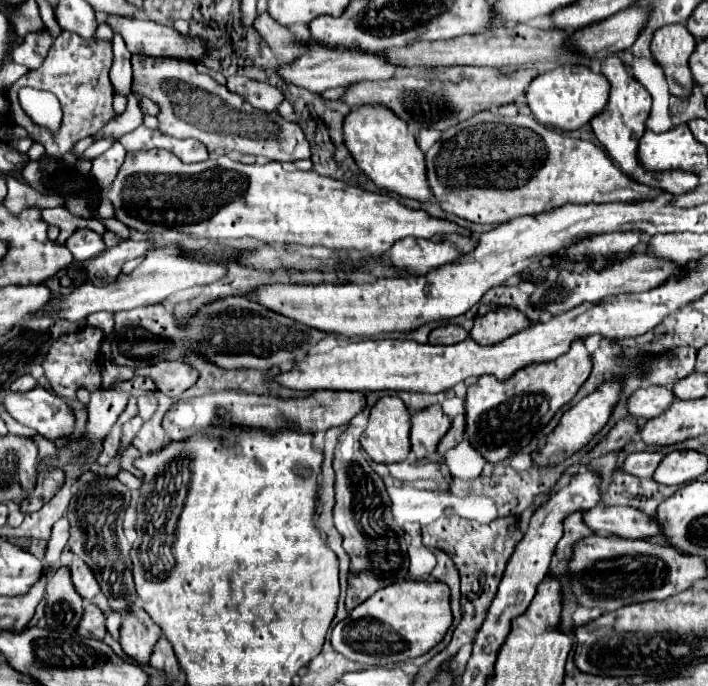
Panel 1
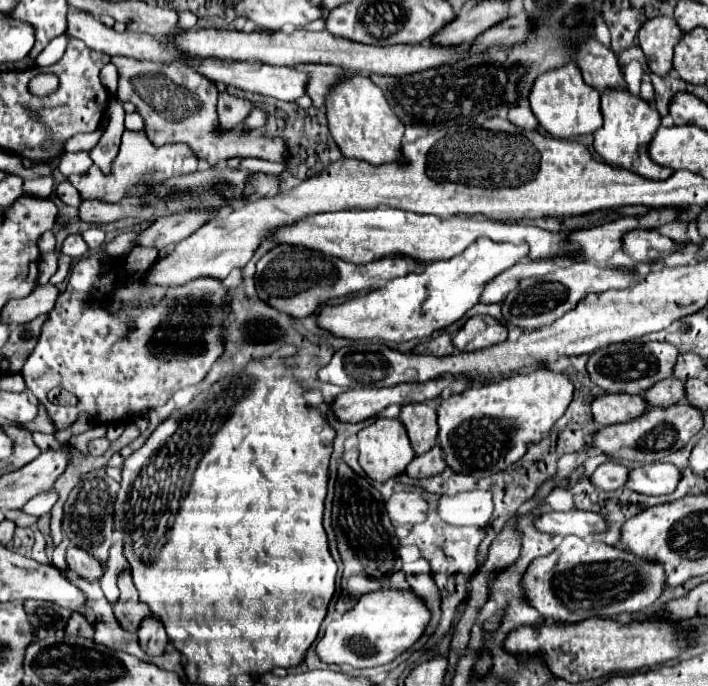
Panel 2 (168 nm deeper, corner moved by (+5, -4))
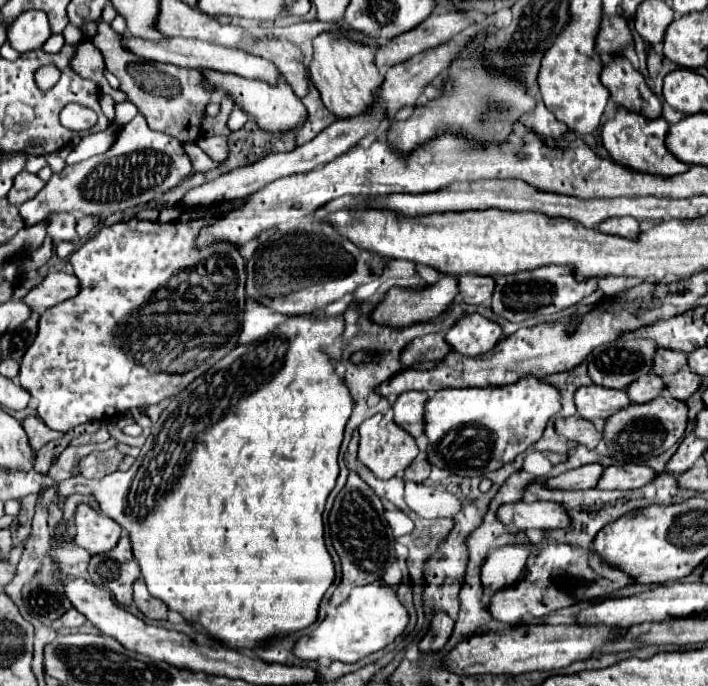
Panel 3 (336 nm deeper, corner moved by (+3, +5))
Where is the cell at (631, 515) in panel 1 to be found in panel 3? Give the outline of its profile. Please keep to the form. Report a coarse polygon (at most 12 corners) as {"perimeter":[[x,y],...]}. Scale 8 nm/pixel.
{"perimeter":[[515,501],[497,519],[517,531],[569,525],[553,501]]}

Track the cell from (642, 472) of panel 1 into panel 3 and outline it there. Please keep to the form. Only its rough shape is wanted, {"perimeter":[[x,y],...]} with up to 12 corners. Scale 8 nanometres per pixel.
{"perimeter":[[583,465],[557,477],[547,477],[547,489],[591,489],[605,467]]}

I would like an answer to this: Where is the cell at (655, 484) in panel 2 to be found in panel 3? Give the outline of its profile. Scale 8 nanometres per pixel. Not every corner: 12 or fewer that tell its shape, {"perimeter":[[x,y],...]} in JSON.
{"perimeter":[[611,465],[597,489],[637,489],[653,481],[645,465]]}

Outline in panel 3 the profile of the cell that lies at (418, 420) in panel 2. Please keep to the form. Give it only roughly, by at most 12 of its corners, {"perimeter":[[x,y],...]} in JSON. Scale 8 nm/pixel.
{"perimeter":[[407,391],[393,403],[393,421],[423,435],[427,393]]}

